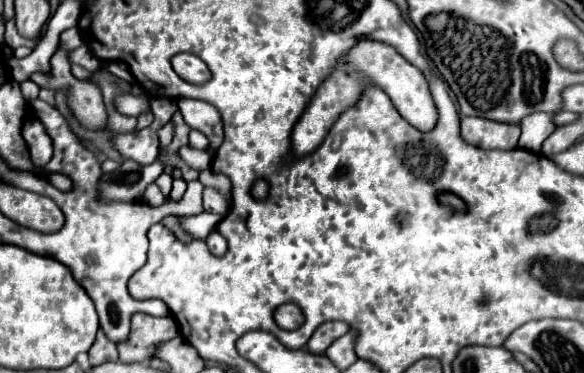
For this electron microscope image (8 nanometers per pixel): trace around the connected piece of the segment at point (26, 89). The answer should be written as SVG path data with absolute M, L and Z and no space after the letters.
M31 80L21 82L21 94L25 96L25 100L27 100L27 102L33 102L33 100L37 98L39 90L41 90L41 88L39 88L35 82L31 82Z

